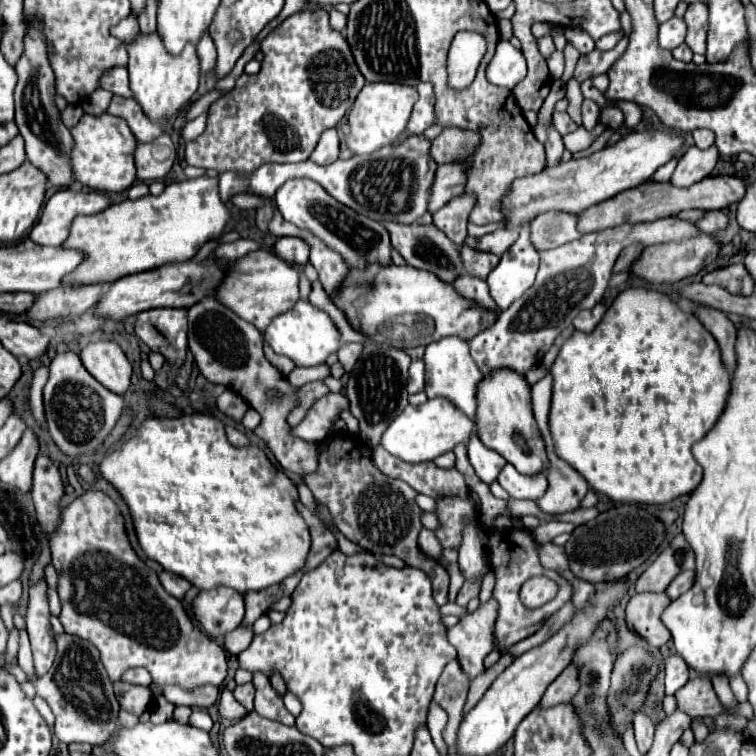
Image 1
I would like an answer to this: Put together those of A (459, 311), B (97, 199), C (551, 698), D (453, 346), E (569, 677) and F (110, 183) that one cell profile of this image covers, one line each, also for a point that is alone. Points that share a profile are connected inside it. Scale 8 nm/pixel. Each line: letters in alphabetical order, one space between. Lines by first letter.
A
B
C E
D
F

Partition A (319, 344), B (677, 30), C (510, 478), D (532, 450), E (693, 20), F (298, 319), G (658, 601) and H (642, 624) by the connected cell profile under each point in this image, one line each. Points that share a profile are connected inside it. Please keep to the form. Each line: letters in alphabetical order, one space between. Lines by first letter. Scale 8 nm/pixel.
A F
B
C
D
E
G H

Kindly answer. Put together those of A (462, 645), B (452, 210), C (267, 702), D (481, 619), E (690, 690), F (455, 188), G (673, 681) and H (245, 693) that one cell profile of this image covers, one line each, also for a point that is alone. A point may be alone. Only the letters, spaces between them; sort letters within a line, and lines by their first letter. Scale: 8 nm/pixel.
A D
B
C
E
F
G
H

